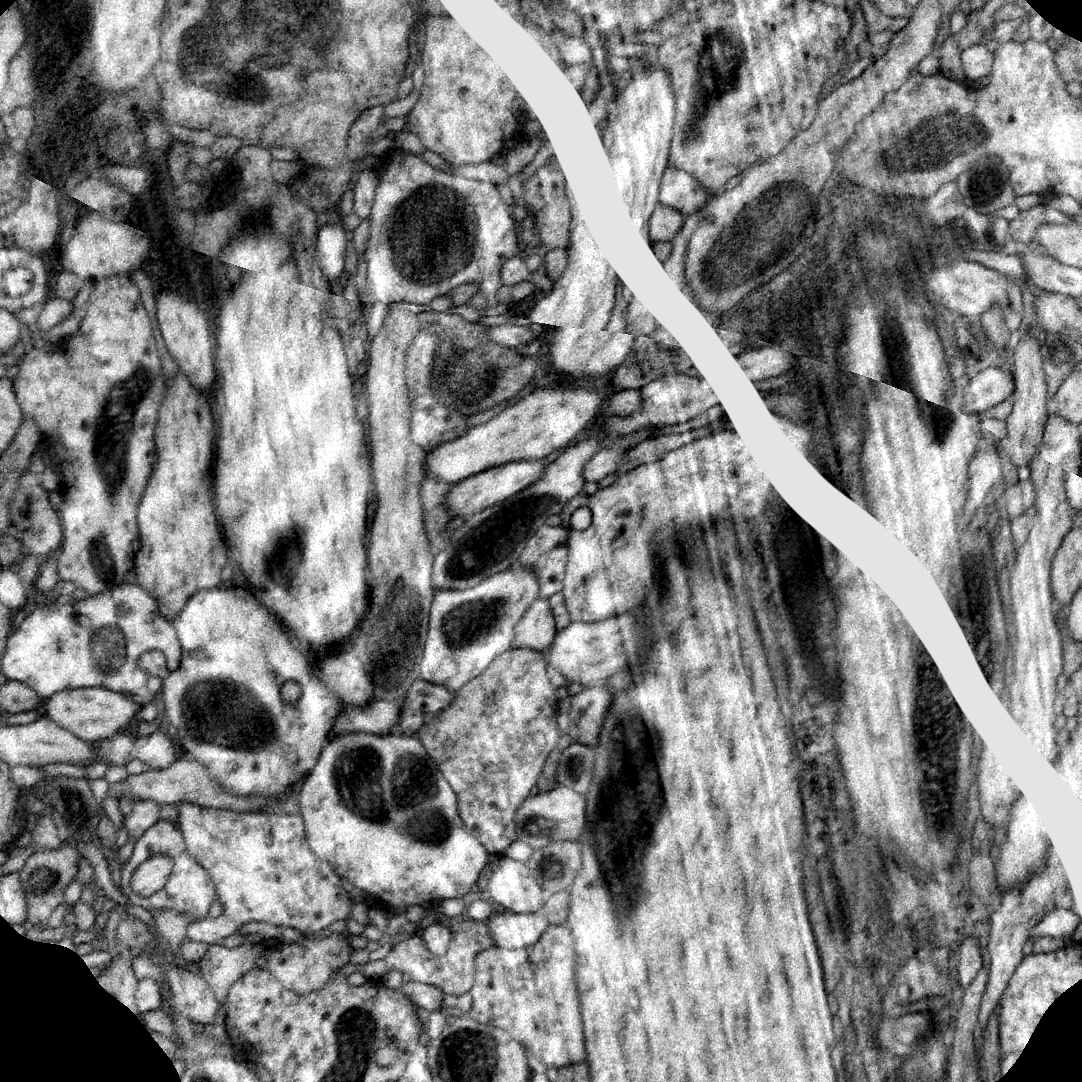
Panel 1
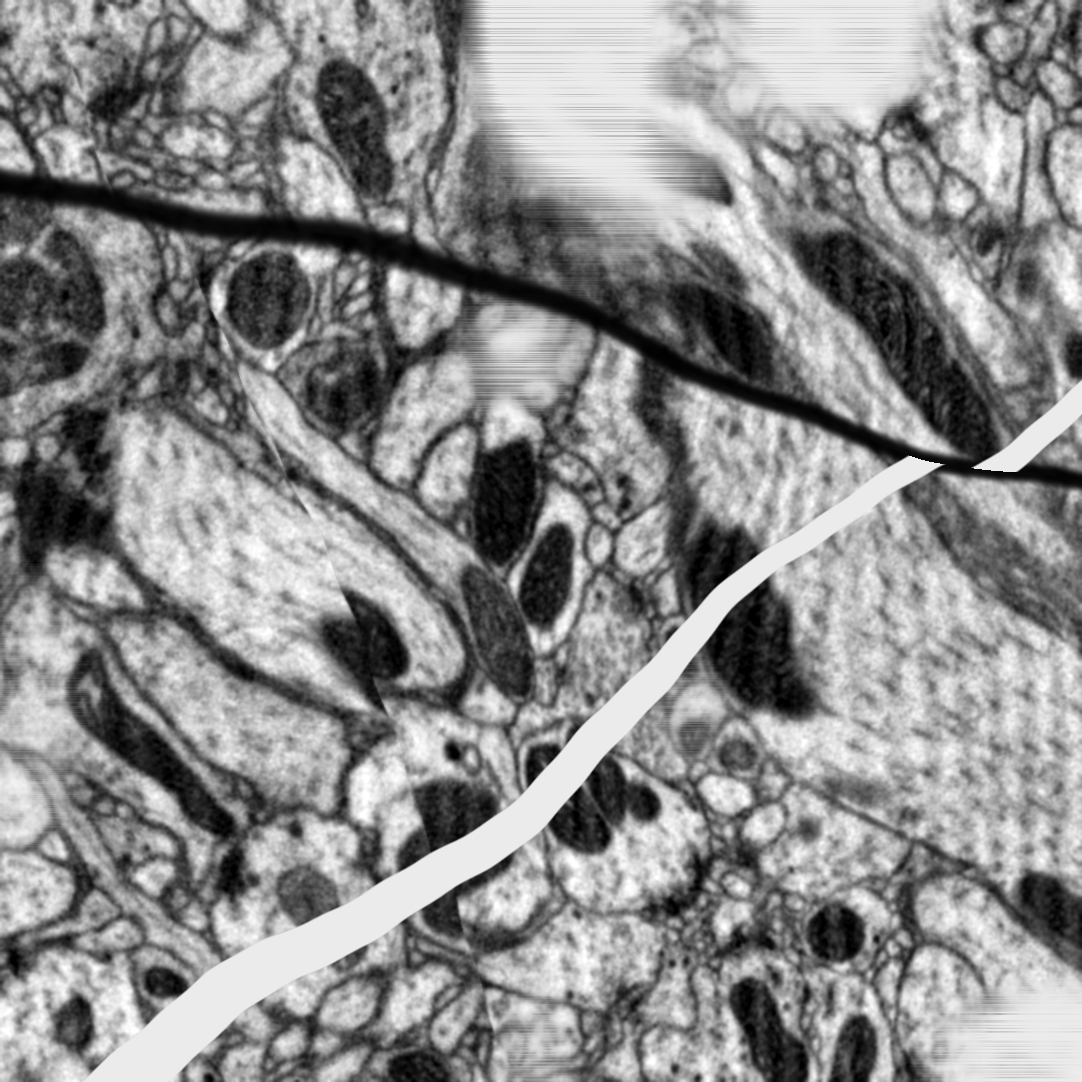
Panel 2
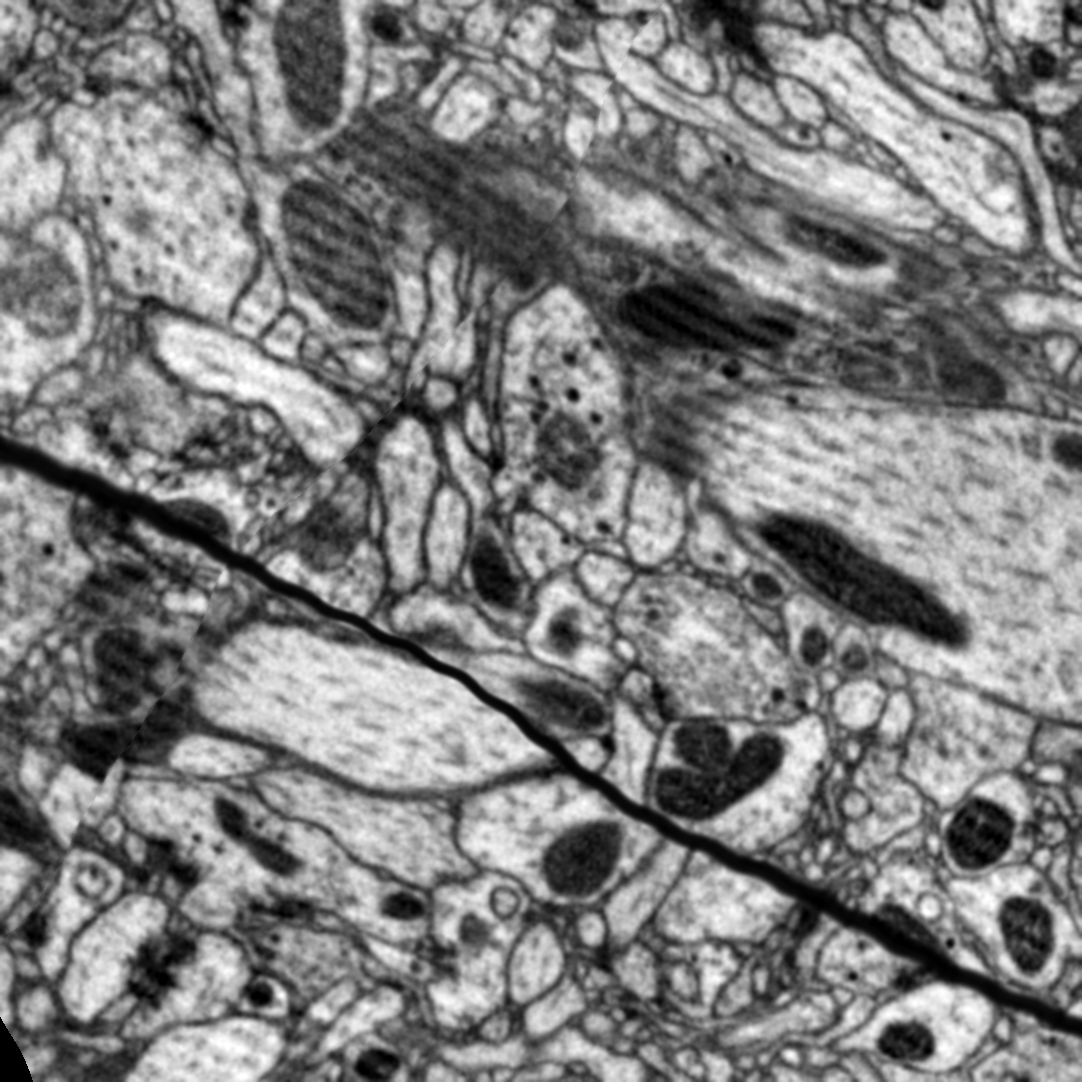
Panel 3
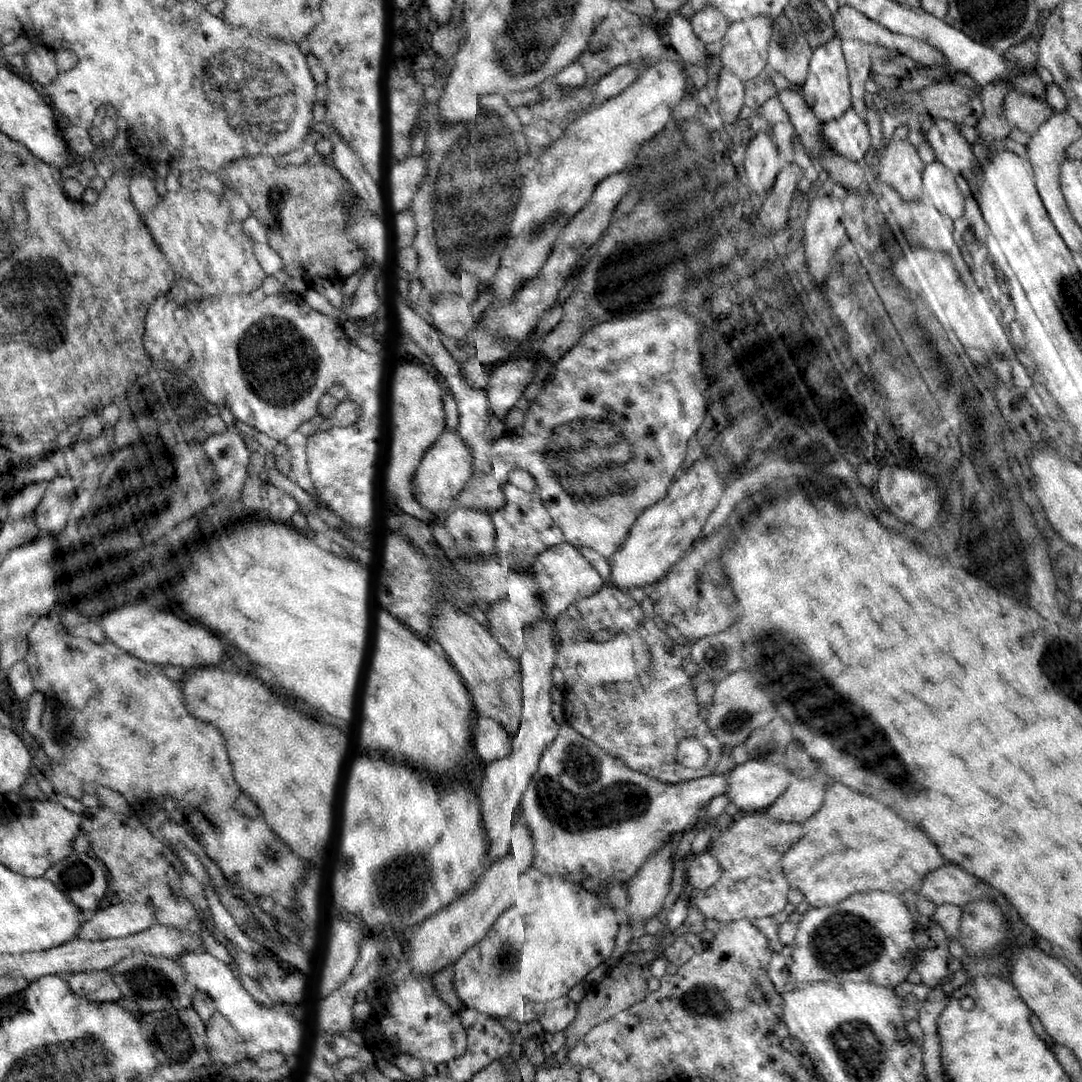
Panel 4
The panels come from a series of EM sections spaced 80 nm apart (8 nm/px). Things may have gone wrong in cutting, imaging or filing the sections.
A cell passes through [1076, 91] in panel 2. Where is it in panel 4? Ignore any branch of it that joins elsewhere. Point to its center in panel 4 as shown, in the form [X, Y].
[1026, 113]

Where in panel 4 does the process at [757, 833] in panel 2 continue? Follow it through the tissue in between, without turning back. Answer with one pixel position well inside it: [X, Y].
[798, 803]

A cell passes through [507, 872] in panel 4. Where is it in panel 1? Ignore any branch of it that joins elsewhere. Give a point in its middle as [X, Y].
[187, 781]

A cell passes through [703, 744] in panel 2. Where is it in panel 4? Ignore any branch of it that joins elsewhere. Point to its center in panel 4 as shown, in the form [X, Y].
[740, 708]

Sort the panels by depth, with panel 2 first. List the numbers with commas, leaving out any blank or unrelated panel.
2, 1, 3, 4

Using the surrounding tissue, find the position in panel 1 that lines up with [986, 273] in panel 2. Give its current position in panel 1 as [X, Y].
[1068, 704]

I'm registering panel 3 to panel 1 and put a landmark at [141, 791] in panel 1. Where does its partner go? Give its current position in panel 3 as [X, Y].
[616, 963]

